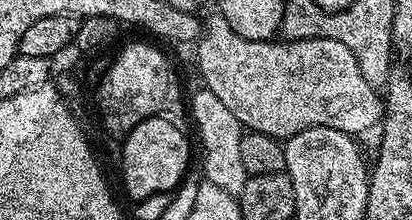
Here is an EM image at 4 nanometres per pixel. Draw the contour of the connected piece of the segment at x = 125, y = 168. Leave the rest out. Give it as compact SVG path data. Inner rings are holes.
M154 115L140 121L121 140L122 187L130 199L150 199L153 195L173 192L188 174L190 143L186 135L173 123L173 118Z

